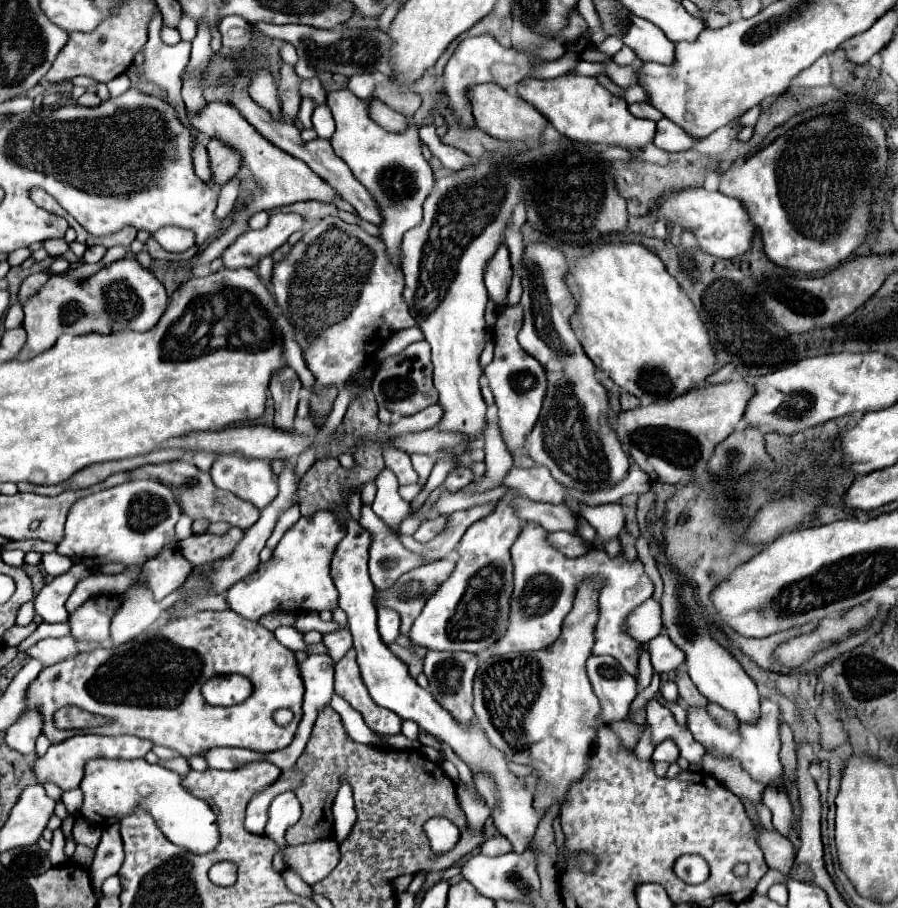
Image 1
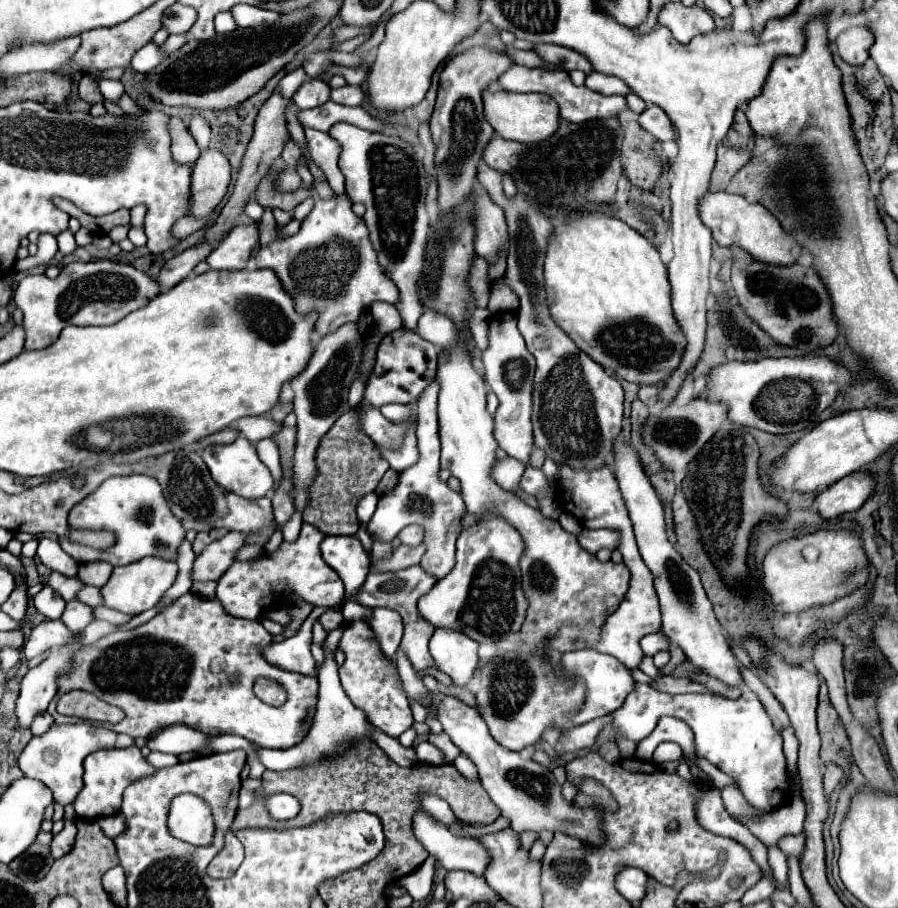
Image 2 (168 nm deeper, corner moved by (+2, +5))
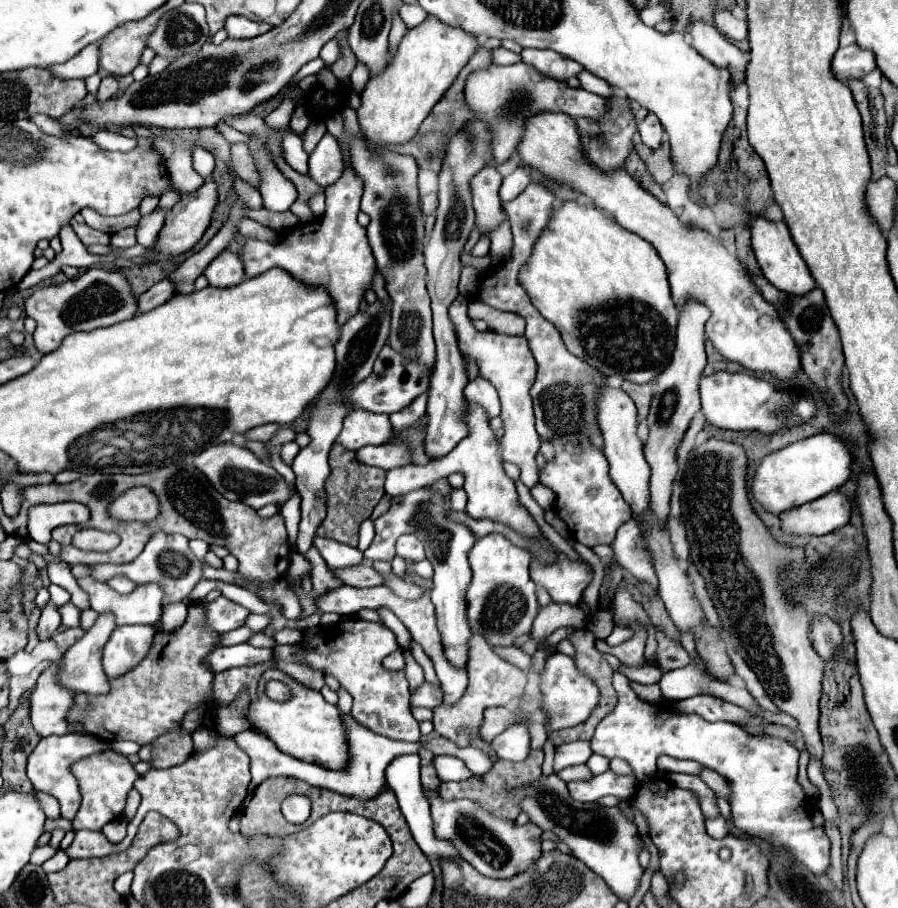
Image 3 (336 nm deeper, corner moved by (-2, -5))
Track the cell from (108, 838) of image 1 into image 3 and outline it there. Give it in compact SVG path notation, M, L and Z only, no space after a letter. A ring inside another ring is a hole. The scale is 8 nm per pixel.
M124 818L112 820L112 822L108 822L108 824L102 828L102 832L104 832L104 836L106 836L112 844L118 844L118 842L122 842L124 836L126 836L126 824L128 824L128 820L124 820Z

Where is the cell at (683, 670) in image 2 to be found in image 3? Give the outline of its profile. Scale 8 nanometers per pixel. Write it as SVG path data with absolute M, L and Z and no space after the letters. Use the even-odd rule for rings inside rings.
M686 648L686 652L692 656L692 662L684 668L664 672L658 682L662 696L666 700L682 700L682 698L696 696L696 694L708 694L708 696L716 696L716 698L728 700L732 704L738 704L762 720L760 706L754 702L754 698L750 696L750 692L746 688L736 688L732 684L724 684L724 682L714 680L698 666L696 648L692 648L692 650Z

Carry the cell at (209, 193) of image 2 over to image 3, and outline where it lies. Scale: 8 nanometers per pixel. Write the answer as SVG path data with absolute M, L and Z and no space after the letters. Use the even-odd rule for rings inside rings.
M206 178L206 182L196 192L184 194L184 198L180 198L180 202L166 212L164 228L160 230L160 236L154 244L154 248L160 248L160 258L168 258L190 250L206 232L216 204L218 204L218 184L212 178Z

